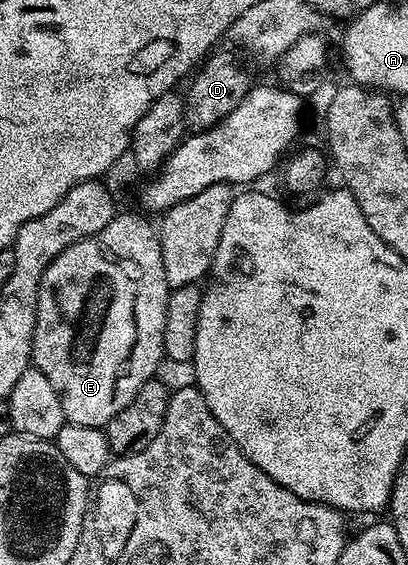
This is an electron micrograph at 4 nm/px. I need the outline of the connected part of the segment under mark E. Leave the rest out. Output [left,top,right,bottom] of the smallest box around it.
[31,214,168,428]

